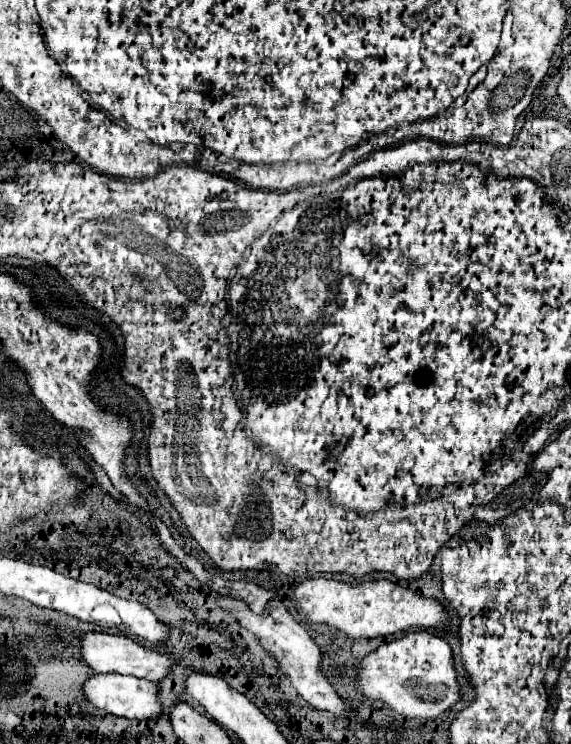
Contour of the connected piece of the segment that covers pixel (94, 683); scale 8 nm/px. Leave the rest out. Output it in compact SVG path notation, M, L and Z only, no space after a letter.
M93 674L81 684L81 694L85 700L89 700L95 708L125 716L125 718L137 718L137 720L149 720L157 718L161 714L161 706L157 702L157 688L151 680L139 680L133 676L121 676L121 674Z

